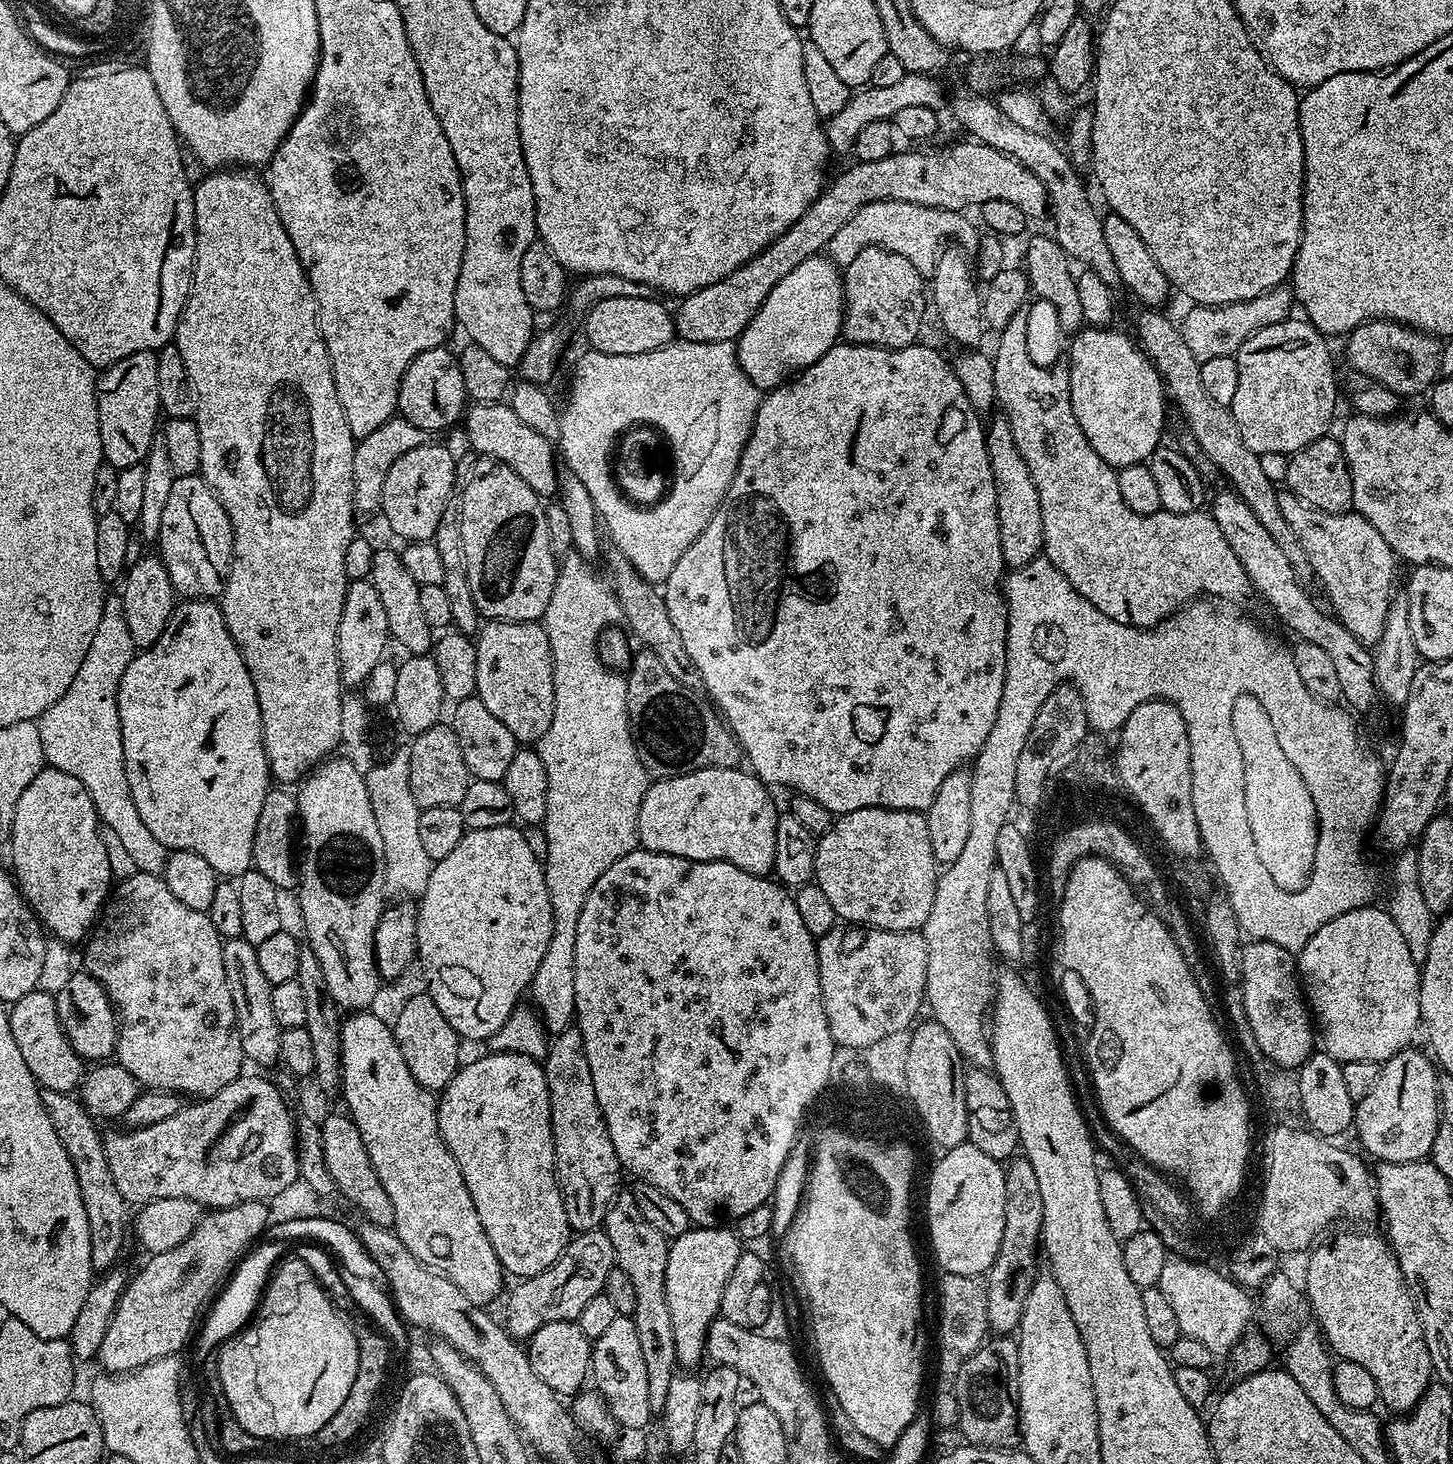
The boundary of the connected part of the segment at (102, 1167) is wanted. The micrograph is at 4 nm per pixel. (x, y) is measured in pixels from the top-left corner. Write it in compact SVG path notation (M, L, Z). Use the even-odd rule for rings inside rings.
M41 1088L42 1106L62 1142L62 1150L74 1166L74 1178L78 1178L78 1190L82 1190L82 1206L86 1206L86 1222L90 1226L90 1258L92 1271L103 1274L113 1267L124 1248L124 1235L130 1232L130 1205L118 1194L114 1186L114 1174L110 1174L110 1162L106 1158L104 1136L99 1132L97 1121L88 1115L88 1111L75 1095Z

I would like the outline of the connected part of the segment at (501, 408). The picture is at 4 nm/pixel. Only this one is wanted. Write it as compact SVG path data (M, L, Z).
M473 403L463 417L463 424L464 432L468 435L467 447L477 457L497 460L510 466L510 470L514 470L514 474L518 474L518 478L522 478L522 482L526 482L526 486L530 486L530 490L534 490L541 498L557 495L558 452L553 441L526 426L507 403Z

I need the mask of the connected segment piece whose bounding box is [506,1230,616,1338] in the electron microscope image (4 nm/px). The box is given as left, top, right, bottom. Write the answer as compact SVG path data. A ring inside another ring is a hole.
M603 1230L595 1232L582 1232L573 1235L566 1247L559 1249L556 1261L549 1268L528 1276L508 1296L508 1320L506 1327L513 1338L527 1338L533 1336L544 1324L550 1322L562 1322L563 1320L579 1321L582 1310L590 1298L601 1295L604 1283L610 1274L610 1270L616 1267L616 1255L614 1246L610 1246L610 1238Z

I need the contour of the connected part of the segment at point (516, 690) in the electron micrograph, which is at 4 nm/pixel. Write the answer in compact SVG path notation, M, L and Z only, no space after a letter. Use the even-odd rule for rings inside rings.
M488 620L475 637L478 650L476 695L514 734L521 745L532 746L554 722L552 651L543 623L522 620Z

